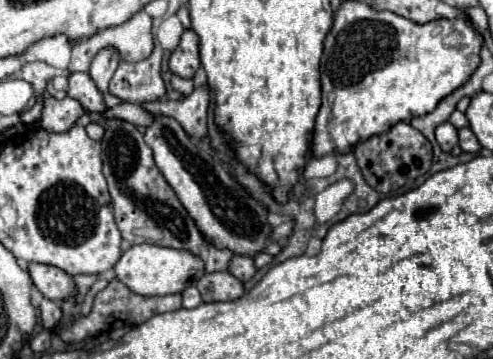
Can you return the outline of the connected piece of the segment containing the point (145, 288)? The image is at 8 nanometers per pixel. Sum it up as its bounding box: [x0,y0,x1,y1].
[114,243,204,295]

